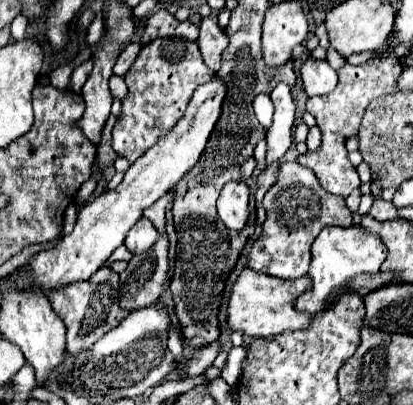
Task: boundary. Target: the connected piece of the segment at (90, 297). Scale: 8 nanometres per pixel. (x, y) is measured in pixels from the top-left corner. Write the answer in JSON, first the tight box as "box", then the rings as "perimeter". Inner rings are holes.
{"box":[49,267,131,353],"perimeter":[[[101,267],[87,281],[73,283],[65,289],[53,291],[49,295],[49,301],[51,301],[53,311],[63,319],[67,327],[67,351],[69,353],[81,353],[83,349],[89,349],[109,329],[117,327],[125,319],[125,315],[131,313],[127,309],[121,309],[119,305],[119,273],[115,273],[111,267]]]}

